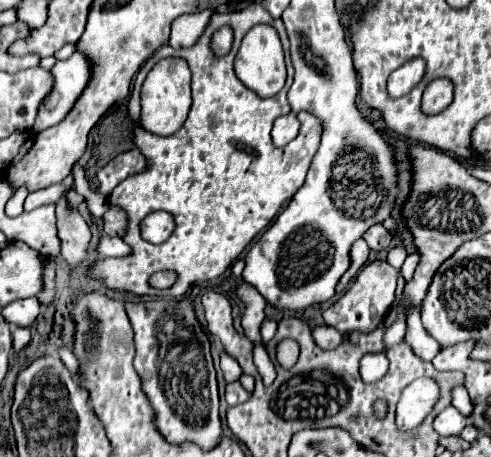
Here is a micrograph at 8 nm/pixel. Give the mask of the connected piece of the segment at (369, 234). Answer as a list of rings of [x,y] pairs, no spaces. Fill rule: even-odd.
[[[376,224],[376,226],[368,228],[362,238],[366,240],[366,244],[368,244],[370,248],[374,248],[374,250],[384,250],[384,248],[390,246],[390,238],[392,238],[392,236],[390,236],[390,232],[388,232],[384,226]]]

